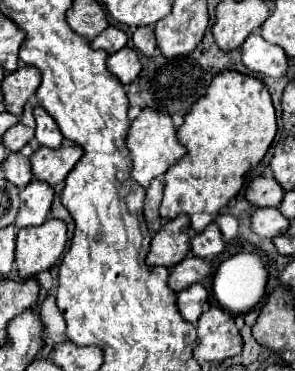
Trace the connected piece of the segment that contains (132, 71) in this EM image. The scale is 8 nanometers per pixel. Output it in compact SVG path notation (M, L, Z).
M124 46L120 48L118 52L110 54L108 60L106 60L106 66L108 70L122 82L122 84L128 84L136 78L136 74L140 72L140 60L138 60L138 54L134 48L130 46Z

